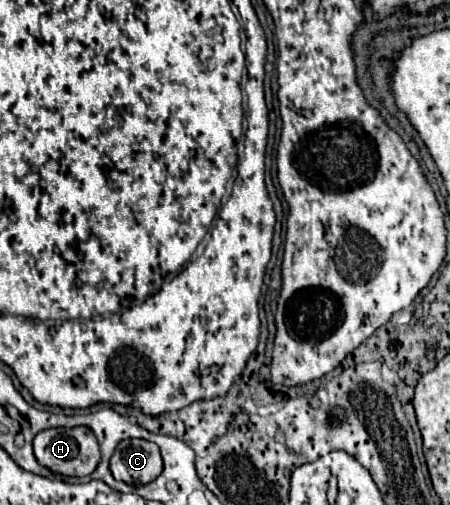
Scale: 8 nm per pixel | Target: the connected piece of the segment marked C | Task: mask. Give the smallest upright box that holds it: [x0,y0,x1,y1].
[110,439,162,485]

